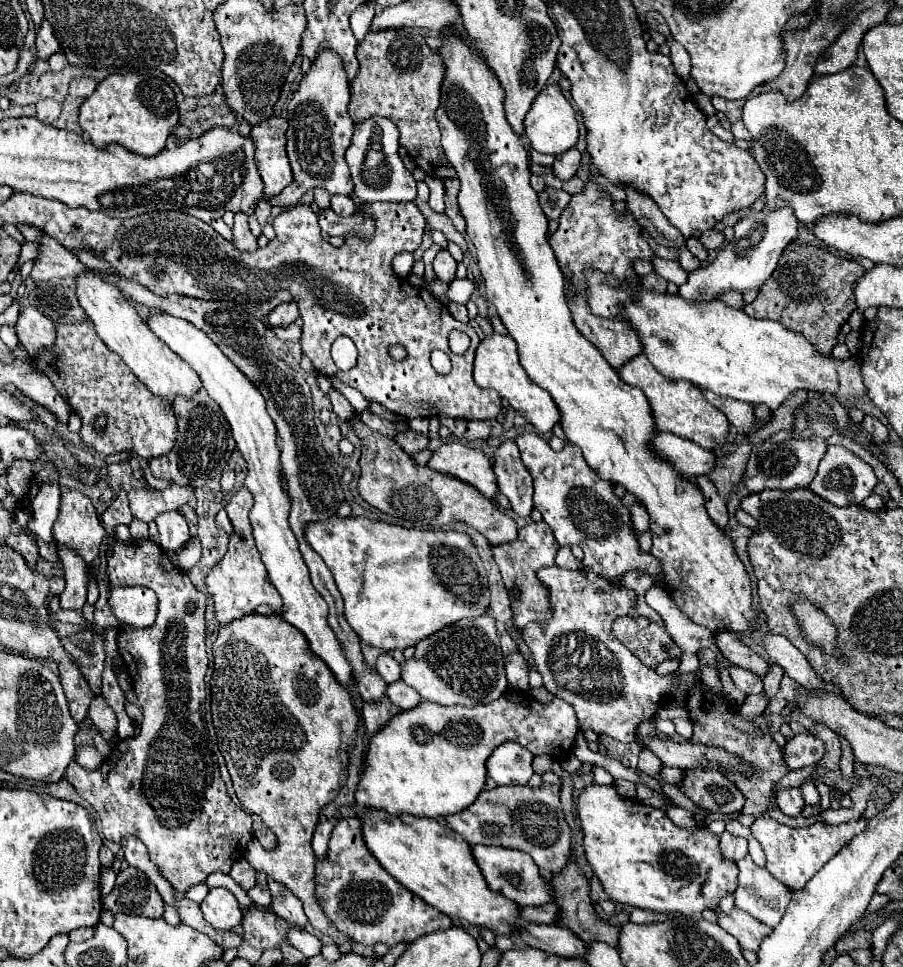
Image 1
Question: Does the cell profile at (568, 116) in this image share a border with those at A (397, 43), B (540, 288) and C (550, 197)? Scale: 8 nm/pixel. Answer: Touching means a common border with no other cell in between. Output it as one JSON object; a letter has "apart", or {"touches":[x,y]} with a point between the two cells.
{"A":"apart","B":{"touches":[526,143]},"C":"apart"}

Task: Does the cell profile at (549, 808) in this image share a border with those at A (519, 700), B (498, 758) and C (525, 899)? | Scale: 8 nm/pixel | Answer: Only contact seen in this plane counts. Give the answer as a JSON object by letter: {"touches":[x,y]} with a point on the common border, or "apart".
{"A":{"touches":[466,807]},"B":{"touches":[513,784]},"C":{"touches":[515,849]}}

